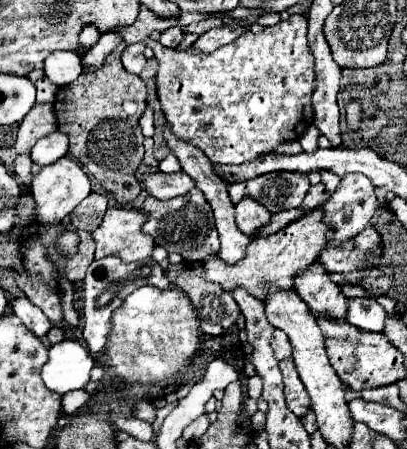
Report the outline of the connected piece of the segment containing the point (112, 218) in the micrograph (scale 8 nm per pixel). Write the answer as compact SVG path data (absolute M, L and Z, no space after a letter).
M108 207L100 227L92 233L96 241L96 259L118 257L124 263L148 259L154 241L140 229L144 219L146 215L136 209Z

